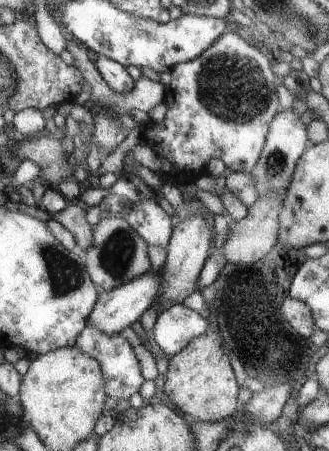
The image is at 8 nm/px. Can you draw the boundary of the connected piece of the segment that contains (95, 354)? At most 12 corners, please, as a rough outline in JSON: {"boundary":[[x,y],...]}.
{"boundary":[[89,323],[75,347],[103,365],[107,397],[129,399],[145,379],[125,337]]}

